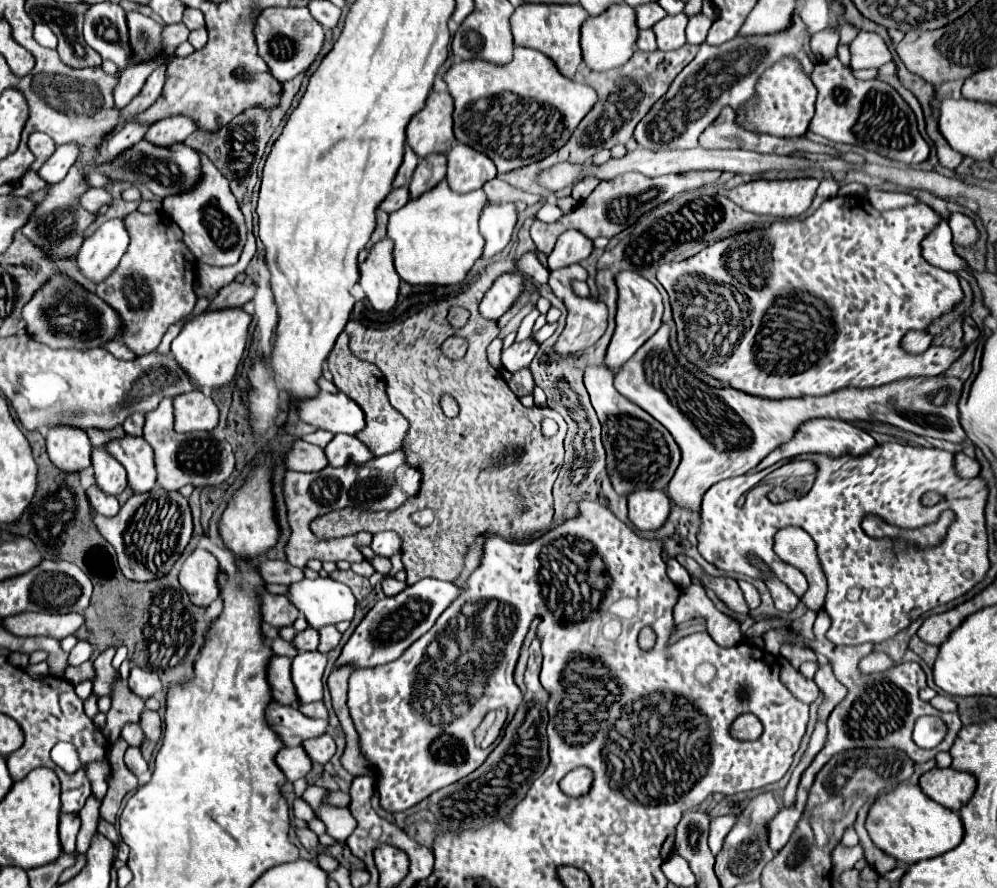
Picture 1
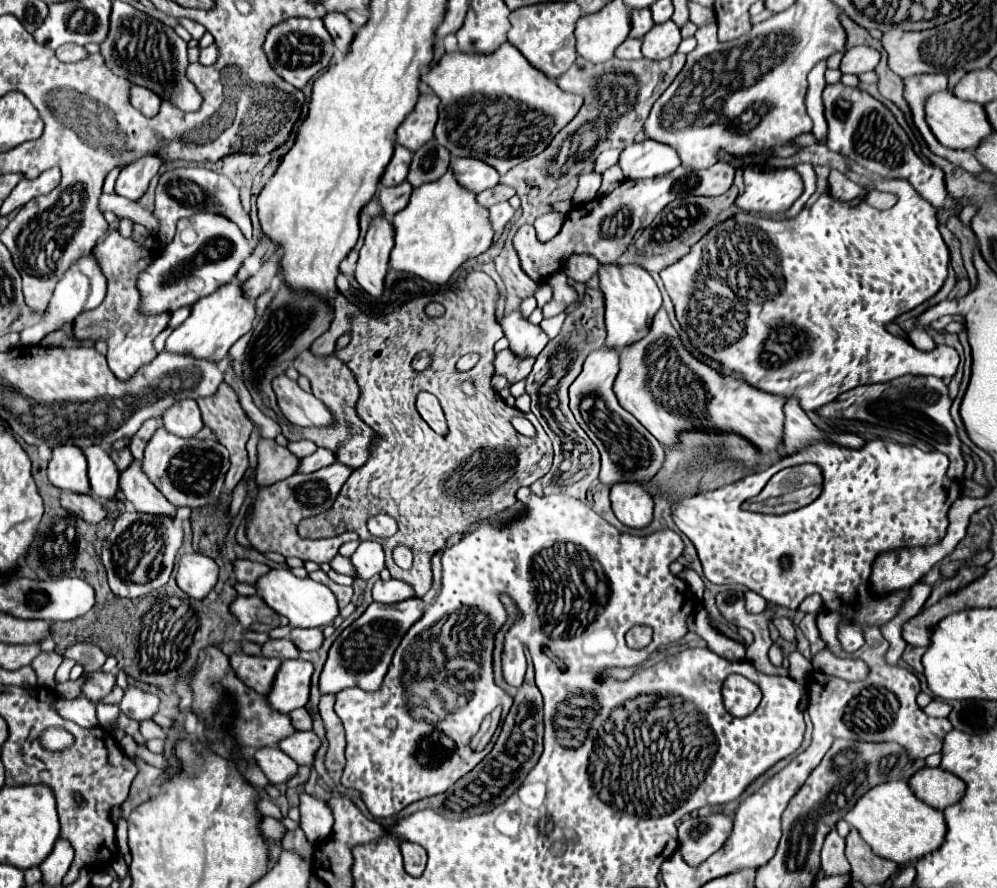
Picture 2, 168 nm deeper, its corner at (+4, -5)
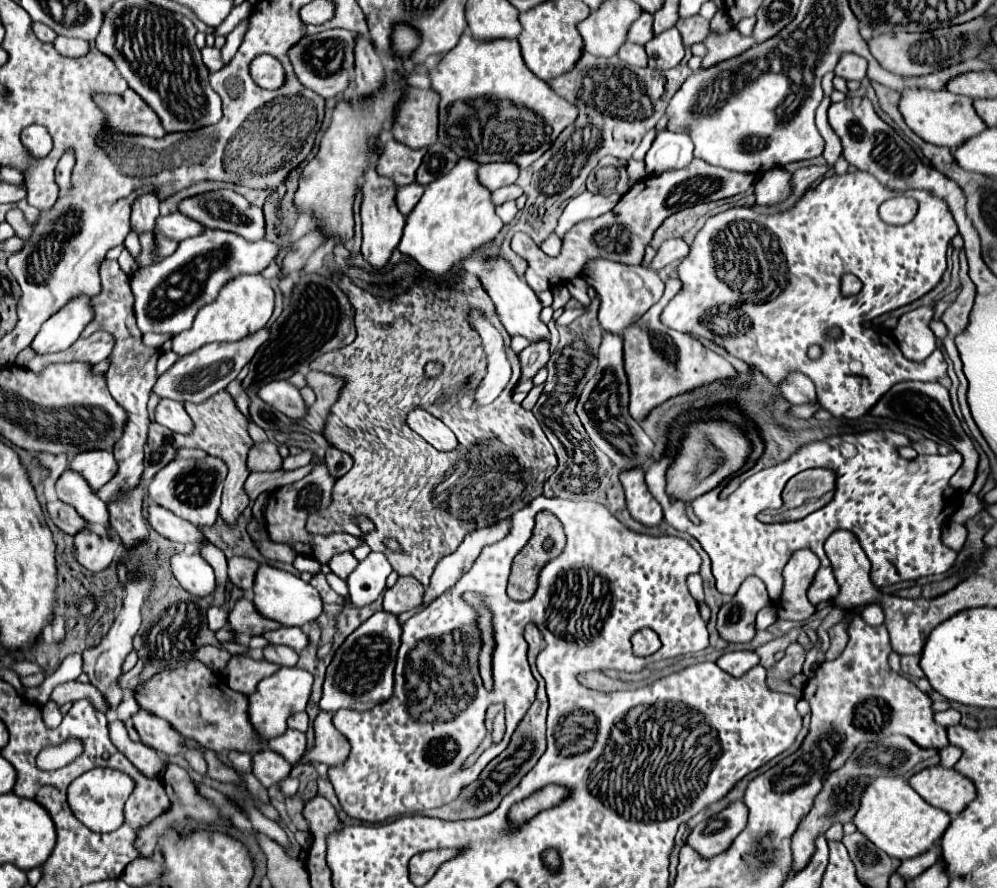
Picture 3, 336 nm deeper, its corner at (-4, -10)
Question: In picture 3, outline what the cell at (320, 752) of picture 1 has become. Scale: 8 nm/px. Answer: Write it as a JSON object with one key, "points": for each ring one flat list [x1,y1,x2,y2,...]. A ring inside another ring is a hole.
{"points":[[286,730,282,736,276,736,274,740,270,740,268,748,276,750,290,764,294,764,306,752,306,736,298,730]]}

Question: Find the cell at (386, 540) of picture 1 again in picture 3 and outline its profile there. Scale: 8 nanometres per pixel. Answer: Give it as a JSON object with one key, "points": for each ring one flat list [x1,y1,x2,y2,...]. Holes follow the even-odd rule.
{"points":[[372,552,346,578,348,604,352,604,354,608,364,608,376,602,376,598,386,588,386,578,390,572,392,572,392,566,386,560,386,556,382,552]]}

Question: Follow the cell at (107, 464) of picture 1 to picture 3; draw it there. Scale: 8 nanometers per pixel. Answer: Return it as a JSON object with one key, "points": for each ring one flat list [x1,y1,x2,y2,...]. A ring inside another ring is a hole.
{"points":[[90,450,76,454,70,462,70,470,82,474,82,478,90,484,90,488,98,490,114,476,116,460,114,454,108,450]]}

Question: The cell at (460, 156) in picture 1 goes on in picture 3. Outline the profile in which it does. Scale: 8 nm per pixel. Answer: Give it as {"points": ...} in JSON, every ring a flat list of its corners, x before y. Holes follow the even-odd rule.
{"points":[[494,162,494,164,482,164,478,170,478,178,482,186,488,190,498,190,502,186,514,184,520,174,520,168,514,166,514,162]]}

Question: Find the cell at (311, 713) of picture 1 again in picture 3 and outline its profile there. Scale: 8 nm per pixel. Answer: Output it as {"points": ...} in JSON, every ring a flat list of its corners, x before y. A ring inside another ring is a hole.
{"points":[[306,712,292,714,292,716,288,718,288,728,298,730,298,732,306,732,306,728,308,728,308,714,306,714]]}

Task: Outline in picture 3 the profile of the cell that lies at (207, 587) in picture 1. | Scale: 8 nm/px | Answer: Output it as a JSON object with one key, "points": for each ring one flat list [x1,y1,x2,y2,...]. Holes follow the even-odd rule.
{"points":[[174,554,170,558,172,574,180,586,194,596,208,596,214,592,214,570,200,554]]}

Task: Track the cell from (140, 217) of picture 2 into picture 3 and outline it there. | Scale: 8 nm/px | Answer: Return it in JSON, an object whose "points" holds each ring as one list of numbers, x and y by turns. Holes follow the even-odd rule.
{"points":[[174,212,168,216,160,216,156,220,156,230,160,230,164,236,168,236,176,242,182,242,186,238,202,234,202,230,206,230,206,228,200,222,194,222,192,218,188,218,186,214]]}

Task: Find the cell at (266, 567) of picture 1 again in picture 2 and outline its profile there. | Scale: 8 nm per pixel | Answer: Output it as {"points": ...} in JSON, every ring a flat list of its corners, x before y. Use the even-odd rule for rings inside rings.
{"points":[[246,559,234,561,234,575,236,575,236,579,240,583,254,585,268,571,270,571,270,567,268,565,262,565,262,563,254,563,254,561,246,561]]}

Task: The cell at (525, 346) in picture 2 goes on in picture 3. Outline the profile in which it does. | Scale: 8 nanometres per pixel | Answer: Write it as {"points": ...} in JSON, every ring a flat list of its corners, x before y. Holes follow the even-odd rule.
{"points":[[496,250,490,254,490,260,492,260,492,268,488,270,488,274,486,274,484,278,480,278,480,282,482,282,484,290,488,292,488,296,492,298,492,302,496,304,500,322,502,322,502,326,506,328,506,332,508,332,510,336,520,334,520,336,528,338,530,342,548,338,550,332,548,332,546,324,542,324,542,320,540,320,542,304,540,304,540,300,538,300,538,296,534,294,534,290,526,284,524,278,520,278,520,276,514,272,514,268,510,266,510,262,508,262,504,256,498,256]]}

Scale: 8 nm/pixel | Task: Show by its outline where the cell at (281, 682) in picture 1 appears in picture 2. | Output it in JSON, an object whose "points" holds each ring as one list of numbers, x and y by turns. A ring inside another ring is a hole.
{"points":[[234,653,230,655,230,665,236,671,238,679,254,689,256,693,268,695,272,689,274,675,280,669,278,659,268,659,268,657,252,657,246,653]]}

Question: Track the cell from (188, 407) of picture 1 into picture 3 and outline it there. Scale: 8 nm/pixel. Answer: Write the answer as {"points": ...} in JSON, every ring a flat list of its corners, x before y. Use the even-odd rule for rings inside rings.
{"points":[[162,398,156,406,156,414,154,414,154,422,174,430,174,432,180,432,180,434,188,434,192,430,192,420,190,416,186,414,182,402,176,402,176,400,168,400,168,398]]}

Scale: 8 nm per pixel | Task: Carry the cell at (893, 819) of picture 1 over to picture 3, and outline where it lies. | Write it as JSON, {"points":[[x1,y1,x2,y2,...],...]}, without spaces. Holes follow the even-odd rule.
{"points":[[882,776,862,792,860,806,852,822,856,824,858,832,862,832,876,848,898,860,906,860,934,848,946,832,950,816,944,810,934,808,922,800,920,794,908,786,908,780,904,776]]}

